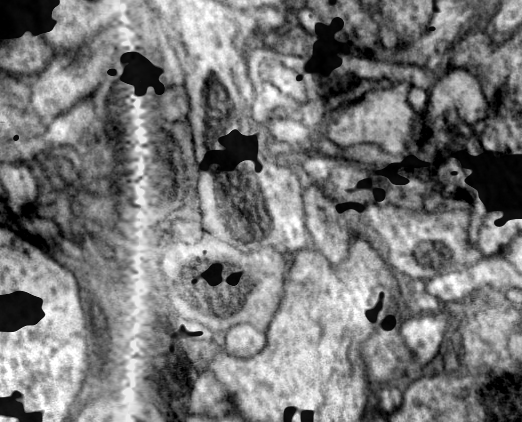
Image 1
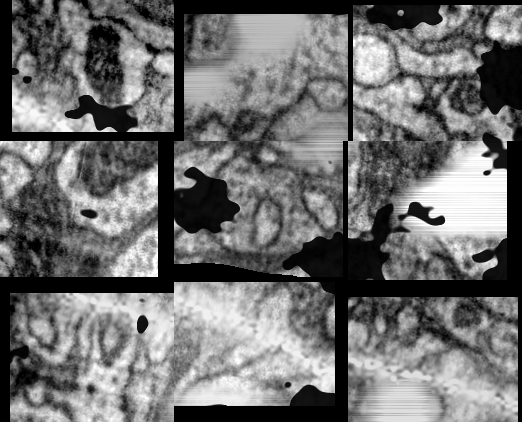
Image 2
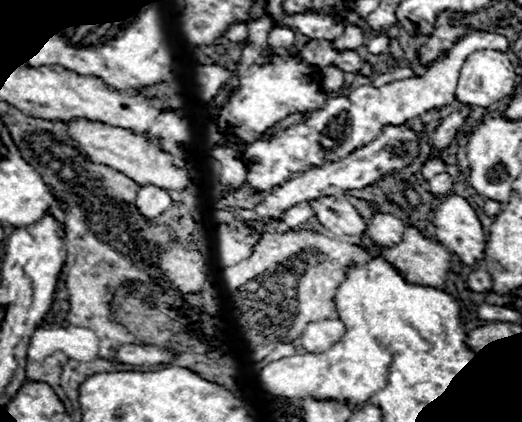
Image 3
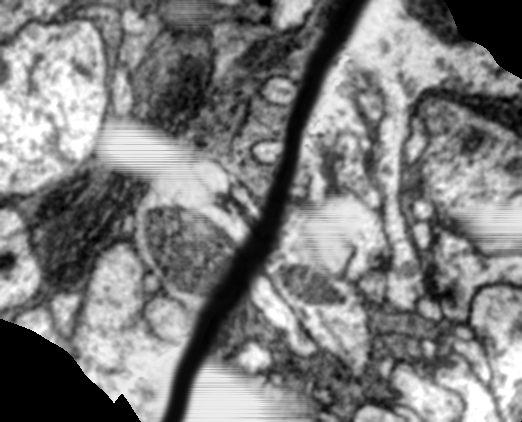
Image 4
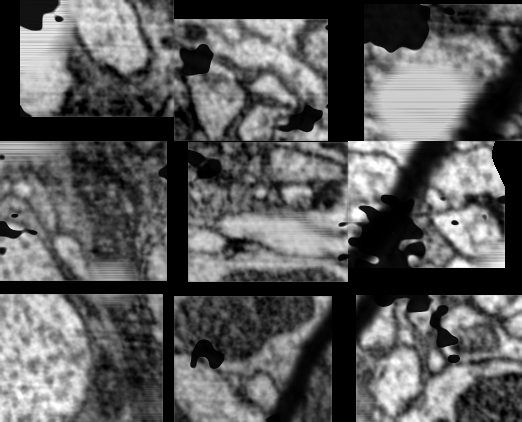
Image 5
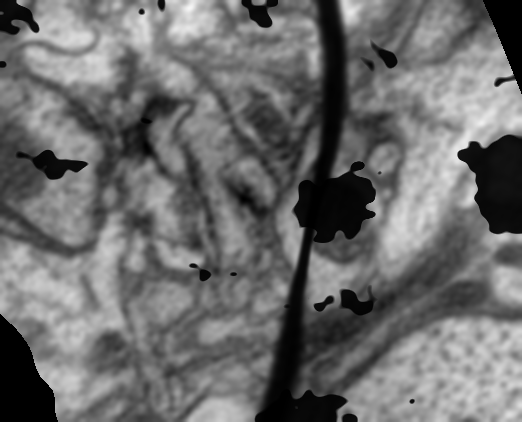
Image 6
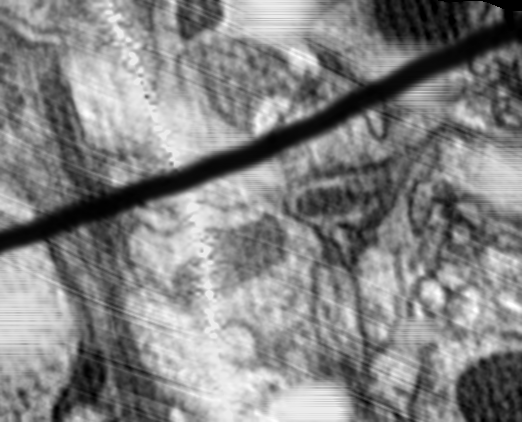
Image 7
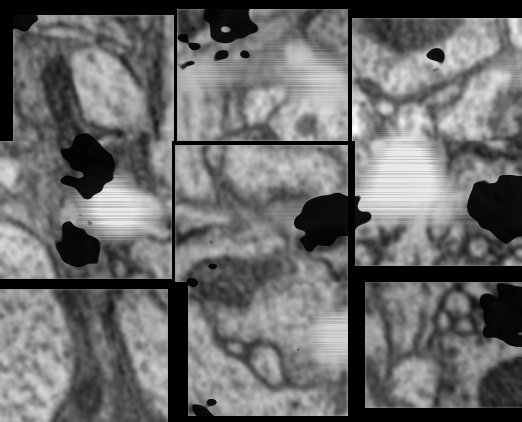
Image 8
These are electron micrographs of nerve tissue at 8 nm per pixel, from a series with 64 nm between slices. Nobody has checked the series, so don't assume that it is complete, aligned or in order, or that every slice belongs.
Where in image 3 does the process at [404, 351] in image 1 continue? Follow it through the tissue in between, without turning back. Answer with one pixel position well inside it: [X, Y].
[422, 261]

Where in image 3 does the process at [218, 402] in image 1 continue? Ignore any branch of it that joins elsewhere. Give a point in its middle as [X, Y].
[323, 416]

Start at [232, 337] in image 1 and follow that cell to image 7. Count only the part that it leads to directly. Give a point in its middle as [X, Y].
[240, 342]

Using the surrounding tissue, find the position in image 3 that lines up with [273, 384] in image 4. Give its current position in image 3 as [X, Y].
[433, 179]

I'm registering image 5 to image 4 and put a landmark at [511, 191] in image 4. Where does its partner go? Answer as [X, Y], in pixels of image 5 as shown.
[477, 28]

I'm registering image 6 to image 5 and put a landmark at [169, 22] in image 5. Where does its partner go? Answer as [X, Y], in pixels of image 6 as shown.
[168, 391]

